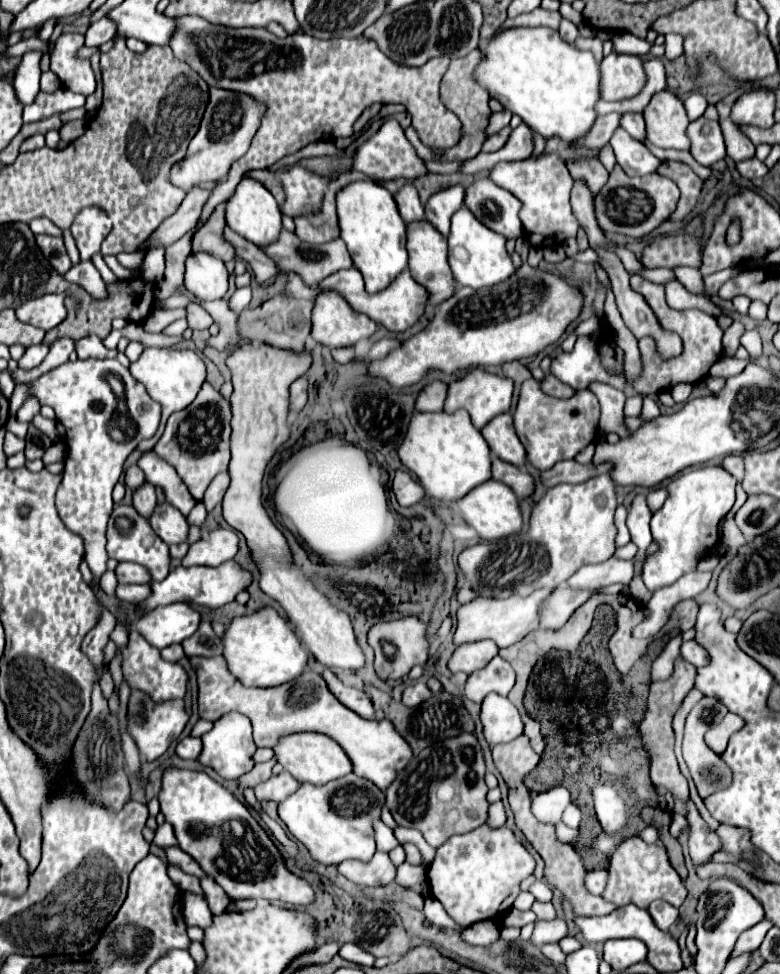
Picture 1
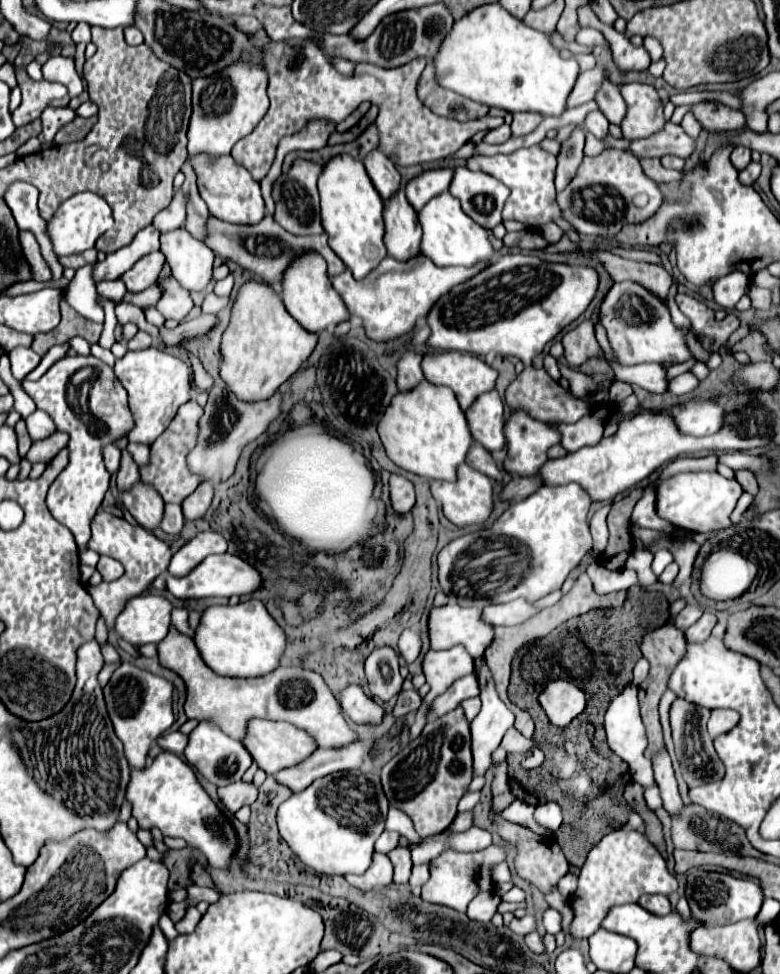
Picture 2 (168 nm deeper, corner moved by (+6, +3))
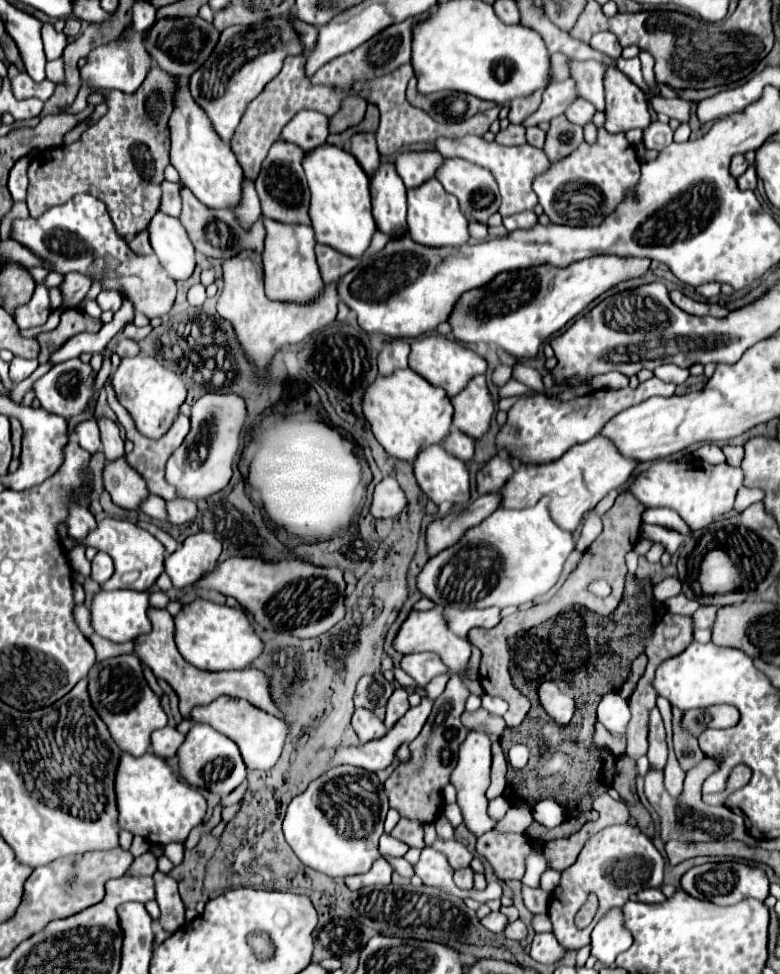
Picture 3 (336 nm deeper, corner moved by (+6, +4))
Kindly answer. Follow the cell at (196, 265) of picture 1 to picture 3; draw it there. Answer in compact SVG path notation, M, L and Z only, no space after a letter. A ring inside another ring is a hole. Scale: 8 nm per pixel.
M156 212L148 224L148 234L150 246L168 276L174 280L186 280L192 274L196 260L194 246L182 224L178 224L178 218Z

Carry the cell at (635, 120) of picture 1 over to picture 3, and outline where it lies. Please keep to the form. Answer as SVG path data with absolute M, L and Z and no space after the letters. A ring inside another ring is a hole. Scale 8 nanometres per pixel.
M572 60L570 78L576 82L576 92L580 98L592 102L596 110L604 110L604 84L602 84L604 66L596 60Z

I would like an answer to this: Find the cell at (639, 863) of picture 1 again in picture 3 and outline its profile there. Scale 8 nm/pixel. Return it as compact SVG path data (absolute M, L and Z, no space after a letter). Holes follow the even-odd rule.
M614 824L600 832L596 832L592 838L586 840L582 852L578 854L576 862L562 870L560 884L554 888L550 902L548 902L548 916L552 920L554 936L558 942L568 950L578 950L586 944L590 944L590 932L594 924L610 910L610 908L622 908L632 894L644 890L644 888L660 888L664 876L664 860L652 840L642 834L636 826L630 824ZM594 892L598 896L598 912L594 916L594 922L578 930L574 924L574 914L580 910L580 906L586 902L586 896Z

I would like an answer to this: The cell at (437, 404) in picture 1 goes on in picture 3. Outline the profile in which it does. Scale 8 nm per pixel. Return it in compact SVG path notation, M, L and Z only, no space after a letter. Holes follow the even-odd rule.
M404 340L384 342L382 350L378 352L378 372L382 376L388 376L398 368L406 368L408 354L410 354L410 346Z

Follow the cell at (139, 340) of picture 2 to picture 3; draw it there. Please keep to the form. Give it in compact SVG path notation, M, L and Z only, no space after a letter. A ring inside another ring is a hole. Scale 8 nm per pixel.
M120 338L118 340L118 344L116 344L116 350L114 350L120 358L124 358L124 356L136 356L138 352L140 352L140 348L138 348L138 344L134 342L134 340L126 340L126 338Z

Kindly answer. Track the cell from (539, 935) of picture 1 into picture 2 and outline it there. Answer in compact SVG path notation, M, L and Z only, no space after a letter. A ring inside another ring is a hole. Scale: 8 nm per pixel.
M528 913L522 919L514 919L508 927L518 935L528 935L528 933L536 931L536 917L532 913Z

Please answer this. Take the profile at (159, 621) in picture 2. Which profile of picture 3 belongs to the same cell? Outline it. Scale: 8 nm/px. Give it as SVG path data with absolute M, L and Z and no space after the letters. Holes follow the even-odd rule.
M98 590L90 602L90 626L102 638L112 642L130 642L140 634L150 632L150 620L146 616L148 592L136 590Z

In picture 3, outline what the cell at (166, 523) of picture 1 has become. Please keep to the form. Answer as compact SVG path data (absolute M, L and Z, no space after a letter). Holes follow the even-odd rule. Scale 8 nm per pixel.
M118 458L112 462L106 462L102 472L104 488L112 496L114 504L122 508L138 508L140 502L148 496L146 494L146 482L142 476L126 462L126 458Z

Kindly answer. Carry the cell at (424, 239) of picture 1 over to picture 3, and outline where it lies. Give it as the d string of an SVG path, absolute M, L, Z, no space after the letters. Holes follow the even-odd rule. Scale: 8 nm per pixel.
M380 164L370 176L372 216L376 226L390 238L406 232L406 186L398 176L394 164Z

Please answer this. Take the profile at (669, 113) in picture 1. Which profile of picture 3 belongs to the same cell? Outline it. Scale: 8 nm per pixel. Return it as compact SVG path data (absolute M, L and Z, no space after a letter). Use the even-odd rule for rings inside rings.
M608 66L604 74L606 122L608 132L628 132L632 128L648 128L650 112L646 94L616 66Z

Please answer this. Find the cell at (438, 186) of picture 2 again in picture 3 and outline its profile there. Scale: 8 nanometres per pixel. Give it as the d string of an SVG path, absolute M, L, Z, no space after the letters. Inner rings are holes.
M434 150L430 152L400 152L396 156L396 170L404 180L406 188L416 188L434 176L438 164L442 164L442 156Z

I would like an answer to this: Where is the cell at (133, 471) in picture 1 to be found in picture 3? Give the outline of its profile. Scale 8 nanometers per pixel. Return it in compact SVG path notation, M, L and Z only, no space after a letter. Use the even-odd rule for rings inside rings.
M88 420L88 422L80 422L74 428L74 434L78 436L78 444L88 450L90 454L100 450L100 436L98 436L98 426L96 420Z

